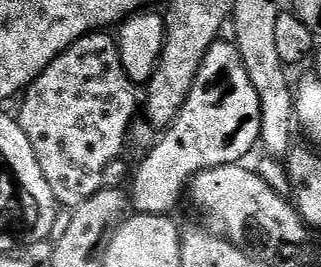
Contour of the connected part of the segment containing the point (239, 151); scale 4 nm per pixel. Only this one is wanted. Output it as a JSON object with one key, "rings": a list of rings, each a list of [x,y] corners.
{"rings":[[[219,38],[214,44],[211,44],[204,55],[203,60],[200,62],[200,68],[197,70],[195,81],[192,84],[192,88],[189,90],[187,101],[184,103],[183,108],[180,110],[178,116],[174,120],[174,123],[162,133],[163,136],[159,141],[156,139],[154,141],[155,149],[148,154],[143,160],[143,165],[139,169],[134,169],[133,172],[133,183],[129,188],[129,204],[136,213],[142,214],[144,216],[166,216],[168,214],[174,213],[174,208],[178,206],[179,199],[185,196],[188,191],[189,185],[192,180],[201,172],[207,172],[211,168],[220,168],[226,164],[237,164],[246,161],[246,156],[254,150],[255,146],[260,143],[260,136],[262,134],[262,118],[260,116],[259,110],[259,100],[257,91],[253,88],[253,83],[249,80],[249,74],[246,73],[246,68],[243,65],[241,57],[239,57],[239,52],[234,43],[230,39],[225,40],[225,38]]]}

